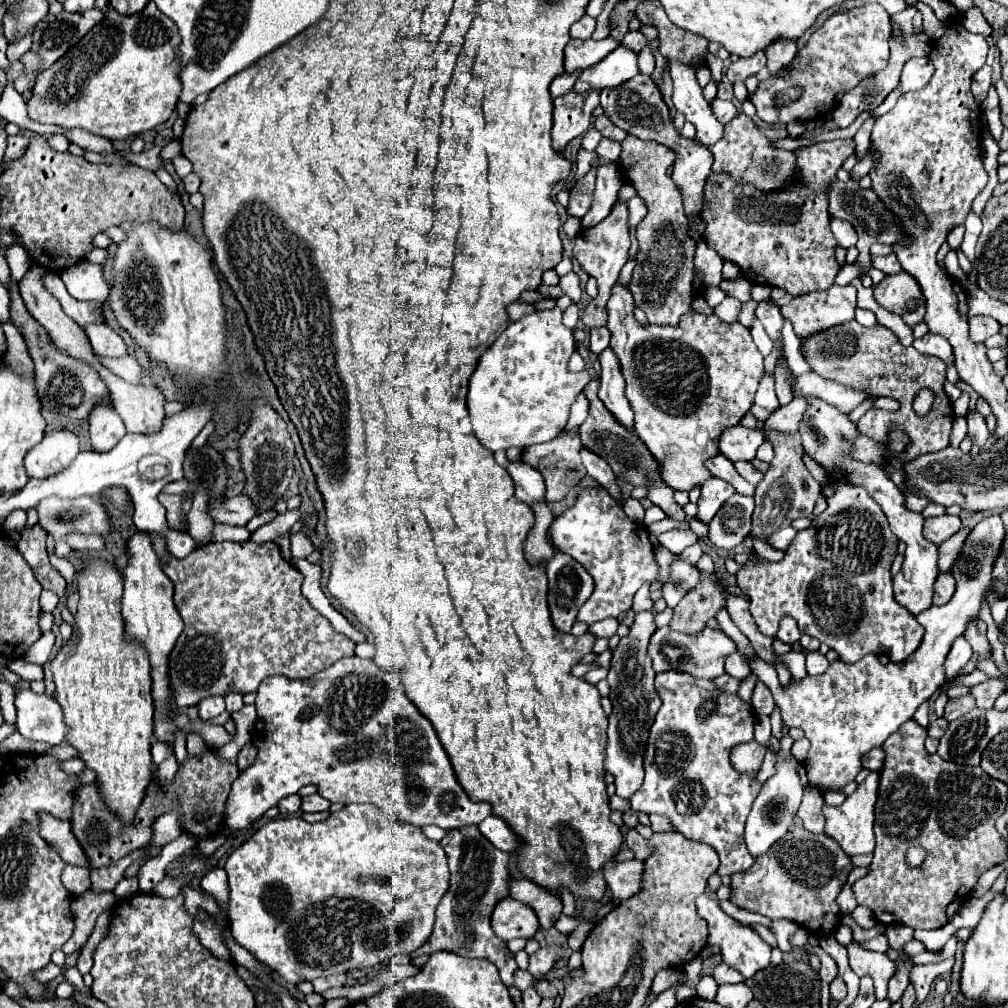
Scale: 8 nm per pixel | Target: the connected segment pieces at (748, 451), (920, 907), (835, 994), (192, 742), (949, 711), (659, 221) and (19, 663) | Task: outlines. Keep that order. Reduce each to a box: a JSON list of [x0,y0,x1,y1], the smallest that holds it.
[[719,423,763,461],[851,719,1007,929],[831,977,847,1001],[187,733,207,755],[943,695,975,721],[621,135,695,327],[9,659,44,681]]

